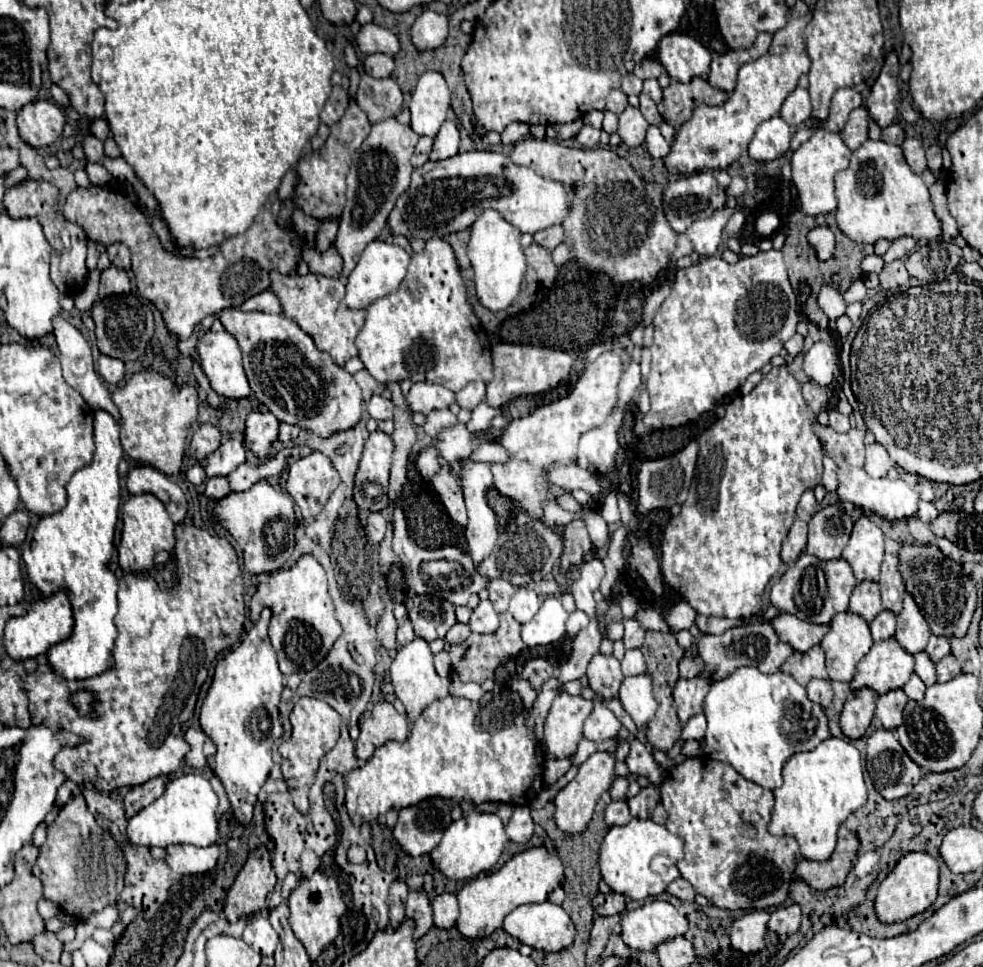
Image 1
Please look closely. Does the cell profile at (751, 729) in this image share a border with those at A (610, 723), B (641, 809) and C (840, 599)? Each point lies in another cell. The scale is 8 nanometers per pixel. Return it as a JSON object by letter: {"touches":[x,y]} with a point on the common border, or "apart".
{"A":"apart","B":"apart","C":"apart"}

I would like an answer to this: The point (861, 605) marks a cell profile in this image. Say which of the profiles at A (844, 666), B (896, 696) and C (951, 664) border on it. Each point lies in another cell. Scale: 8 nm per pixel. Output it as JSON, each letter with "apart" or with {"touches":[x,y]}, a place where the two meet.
{"A":{"touches":[858,615]},"B":"apart","C":"apart"}

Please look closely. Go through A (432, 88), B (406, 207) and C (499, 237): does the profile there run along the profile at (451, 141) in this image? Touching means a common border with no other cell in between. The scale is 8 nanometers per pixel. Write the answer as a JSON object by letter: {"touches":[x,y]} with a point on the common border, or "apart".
{"A":{"touches":[439,129]},"B":{"touches":[443,159]},"C":"apart"}

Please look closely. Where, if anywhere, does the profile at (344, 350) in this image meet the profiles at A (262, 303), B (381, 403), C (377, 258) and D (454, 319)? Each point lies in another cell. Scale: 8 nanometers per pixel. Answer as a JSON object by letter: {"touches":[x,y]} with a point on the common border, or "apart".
{"A":{"touches":[277,299]},"B":"apart","C":{"touches":[345,304]},"D":{"touches":[359,332]}}

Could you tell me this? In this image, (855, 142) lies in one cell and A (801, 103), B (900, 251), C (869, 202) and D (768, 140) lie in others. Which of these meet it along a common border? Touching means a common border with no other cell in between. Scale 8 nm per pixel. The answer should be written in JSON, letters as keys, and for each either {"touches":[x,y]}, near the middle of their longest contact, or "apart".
{"A":"apart","B":"apart","C":{"touches":[860,145]},"D":"apart"}

